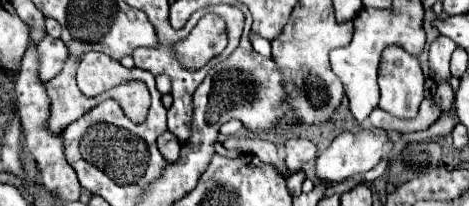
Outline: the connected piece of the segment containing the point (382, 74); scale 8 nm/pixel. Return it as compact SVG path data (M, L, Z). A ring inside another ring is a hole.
M386 47L380 59L380 69L378 69L378 85L380 85L380 107L388 111L394 117L400 119L414 119L418 115L418 107L424 99L424 73L420 69L420 63L414 55L404 51L402 47Z

